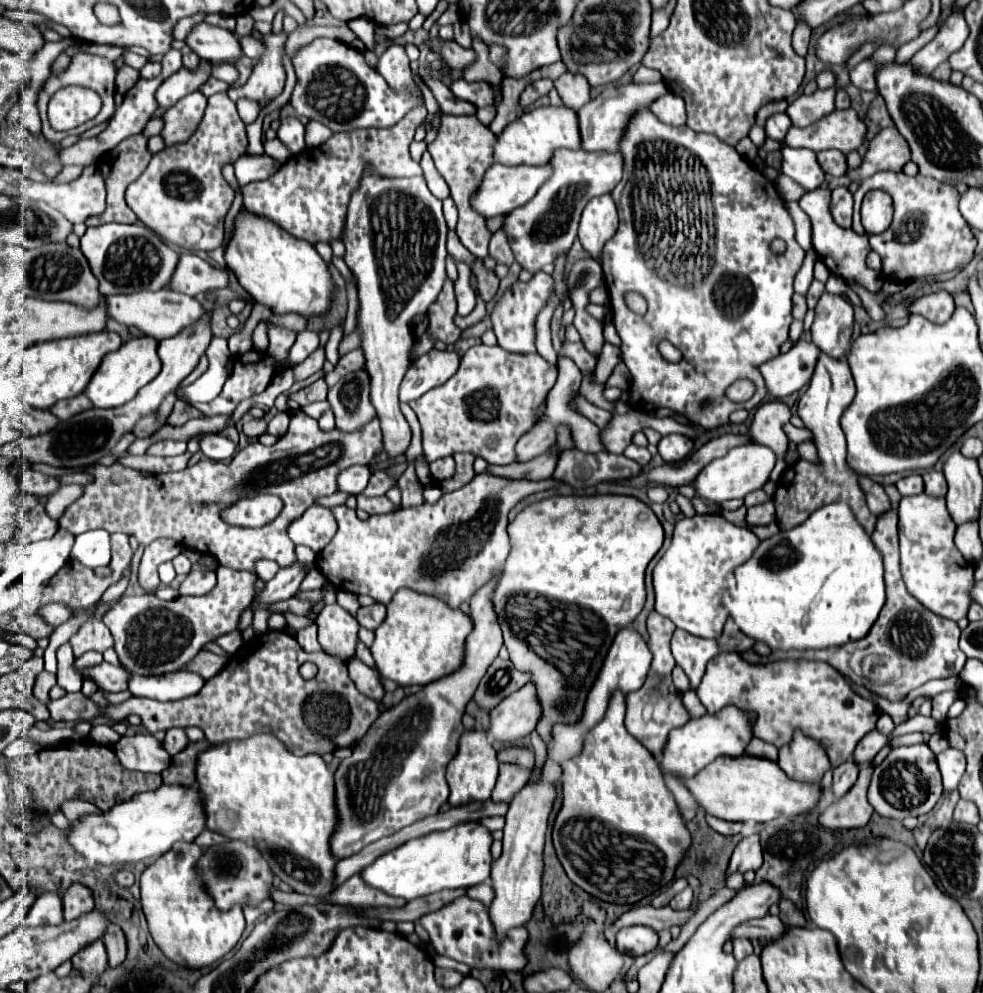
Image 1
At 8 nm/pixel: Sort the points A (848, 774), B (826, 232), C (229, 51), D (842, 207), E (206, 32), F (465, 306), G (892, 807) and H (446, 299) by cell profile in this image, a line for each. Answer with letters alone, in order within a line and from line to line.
A
B
C E
D
F
G
H

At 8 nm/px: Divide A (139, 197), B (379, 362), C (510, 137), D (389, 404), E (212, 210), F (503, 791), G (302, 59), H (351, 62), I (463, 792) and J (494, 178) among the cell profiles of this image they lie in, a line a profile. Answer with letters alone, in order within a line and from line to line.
A E
B D
C
F
G H
I
J

